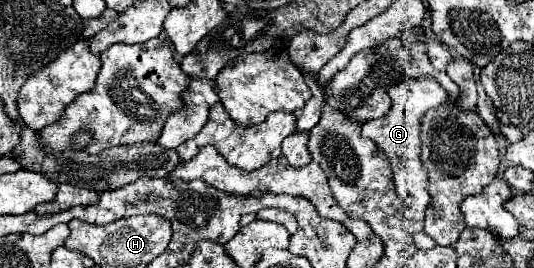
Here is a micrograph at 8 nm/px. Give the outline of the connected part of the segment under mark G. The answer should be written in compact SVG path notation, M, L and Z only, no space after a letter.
M411 78L407 82L391 86L391 110L383 118L369 120L363 124L361 134L369 140L373 140L389 158L393 166L393 180L399 198L413 208L415 212L425 212L429 206L429 176L425 174L425 166L421 166L421 118L427 110L441 106L447 100L447 92L433 82L431 78Z

